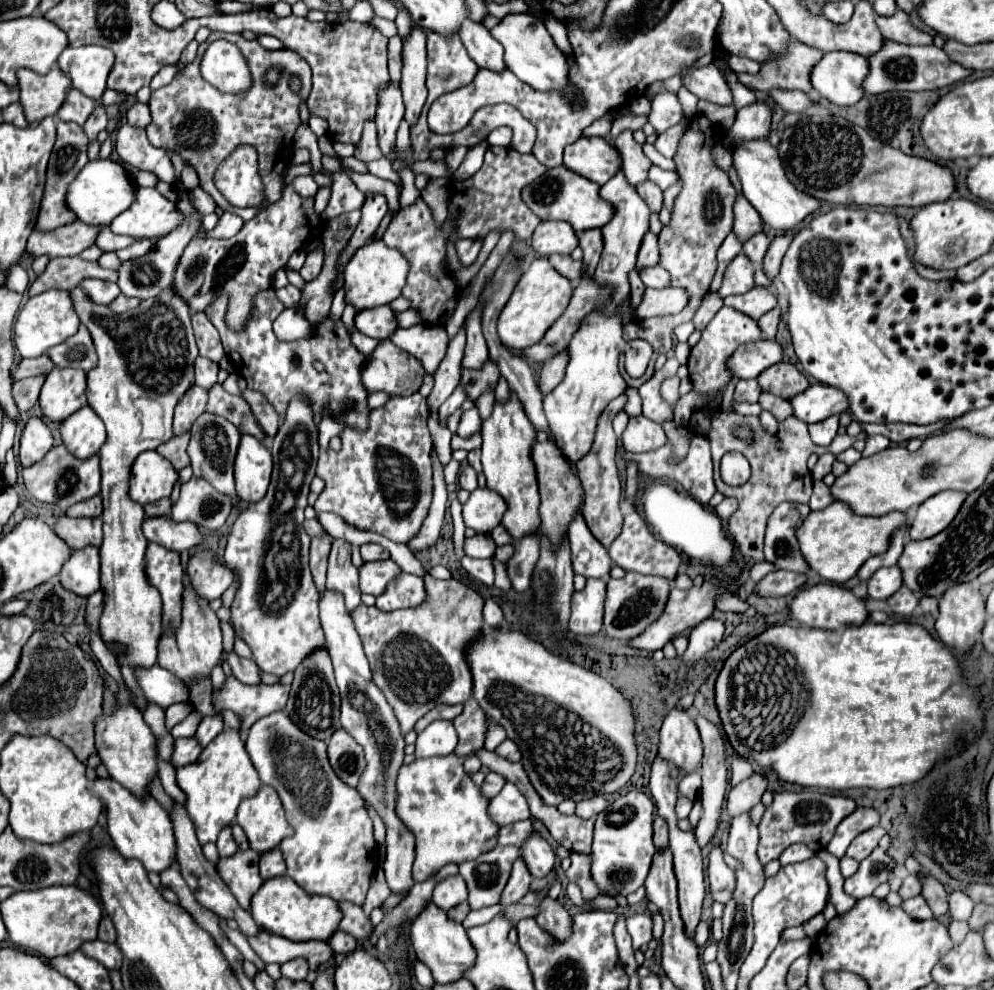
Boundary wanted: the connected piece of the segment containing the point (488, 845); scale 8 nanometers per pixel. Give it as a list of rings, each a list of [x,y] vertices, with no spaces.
[[[452,755],[446,757],[428,757],[428,759],[414,759],[410,765],[402,765],[396,777],[396,813],[400,815],[400,821],[414,833],[416,839],[416,859],[412,877],[414,881],[422,883],[428,877],[432,877],[436,871],[440,871],[448,863],[464,863],[470,859],[480,857],[482,853],[488,853],[498,843],[498,831],[500,825],[494,823],[488,815],[488,803],[490,799],[482,795],[482,789],[476,787],[470,779],[470,775],[462,767],[464,759]]]

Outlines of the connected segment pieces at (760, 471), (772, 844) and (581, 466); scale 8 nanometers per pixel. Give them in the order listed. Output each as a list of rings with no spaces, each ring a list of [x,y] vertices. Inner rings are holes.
[[[718,411],[712,414],[710,421],[710,431],[708,431],[708,441],[710,442],[712,461],[714,466],[714,483],[716,489],[726,495],[726,497],[736,497],[738,499],[738,511],[734,513],[734,517],[730,517],[728,521],[728,533],[732,539],[736,539],[736,547],[738,551],[746,557],[746,559],[754,559],[754,561],[764,561],[764,531],[766,531],[766,521],[772,515],[772,511],[784,503],[784,501],[798,501],[798,503],[808,503],[810,495],[812,495],[812,481],[808,481],[808,467],[806,461],[812,453],[822,455],[822,453],[842,453],[846,451],[856,439],[848,437],[848,435],[836,435],[836,439],[826,445],[820,447],[816,443],[812,443],[810,433],[808,433],[808,425],[802,423],[796,417],[788,417],[786,421],[778,423],[778,431],[766,433],[762,429],[762,423],[758,417],[754,415],[738,415],[738,413],[724,413]],[[736,423],[748,423],[752,425],[754,433],[756,433],[756,443],[754,447],[748,447],[744,443],[740,443],[738,439],[734,439],[734,435],[730,433],[730,429]],[[726,451],[737,451],[742,453],[752,467],[752,477],[746,485],[742,487],[728,487],[722,479],[720,479],[720,459]]]
[[[782,791],[774,793],[774,801],[766,807],[758,831],[760,831],[760,843],[758,843],[758,859],[762,865],[770,863],[772,859],[778,859],[780,853],[794,845],[794,843],[806,843],[814,853],[824,851],[830,843],[834,829],[838,823],[848,817],[856,809],[856,803],[850,797],[840,795],[828,795],[820,791]]]
[[[623,393],[610,401],[610,405],[604,409],[604,413],[598,419],[598,429],[596,429],[596,439],[594,439],[592,451],[576,463],[578,477],[580,477],[580,481],[584,485],[584,491],[586,491],[582,515],[584,515],[584,521],[586,521],[588,529],[592,531],[592,535],[604,547],[610,547],[612,541],[622,531],[622,513],[620,513],[622,487],[620,487],[620,479],[618,479],[618,471],[616,471],[616,463],[614,463],[614,455],[616,455],[616,445],[618,443],[616,443],[612,422],[616,414],[624,408],[626,400],[627,398]]]

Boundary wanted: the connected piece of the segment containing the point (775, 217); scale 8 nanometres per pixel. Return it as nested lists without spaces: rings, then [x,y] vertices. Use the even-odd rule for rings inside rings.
[[[752,139],[752,141],[740,141],[734,145],[734,169],[742,183],[744,197],[752,203],[752,207],[760,213],[762,221],[768,223],[772,229],[778,231],[790,231],[800,223],[806,215],[816,211],[820,207],[818,199],[802,195],[782,171],[782,161],[778,159],[778,151],[766,141],[766,139]]]

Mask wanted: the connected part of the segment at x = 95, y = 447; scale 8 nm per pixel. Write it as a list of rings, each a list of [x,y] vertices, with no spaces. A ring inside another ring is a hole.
[[[82,407],[60,425],[62,445],[78,459],[88,459],[100,451],[106,441],[104,423],[90,407]]]

